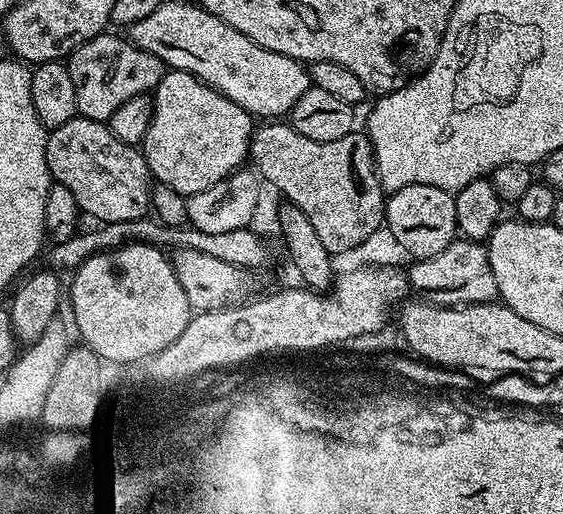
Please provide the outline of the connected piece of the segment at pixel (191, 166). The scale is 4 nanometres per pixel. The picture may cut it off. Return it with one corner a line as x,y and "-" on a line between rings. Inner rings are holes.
170,69
166,74
164,74
164,76
160,79
160,83
157,87
155,87
152,96
154,98
152,119
150,120
150,126
146,132
145,139
142,140
140,148
142,151
142,156
146,158
146,166
150,169
150,176
155,182
157,182
157,184
172,187
172,191
176,191
177,193
181,193
183,195
199,193
200,191
204,191
208,187
212,187
216,183
223,181
225,177
230,176
231,173
235,172
235,170
241,166
238,164
240,164
242,160
244,162
247,160
250,152
250,137
253,135
256,128
256,121
252,114
246,111
244,107
240,107
234,103
232,99
228,99
225,95
223,95
223,93
216,91
210,85
205,85
205,83
202,82
202,80
196,75
185,73
179,69

